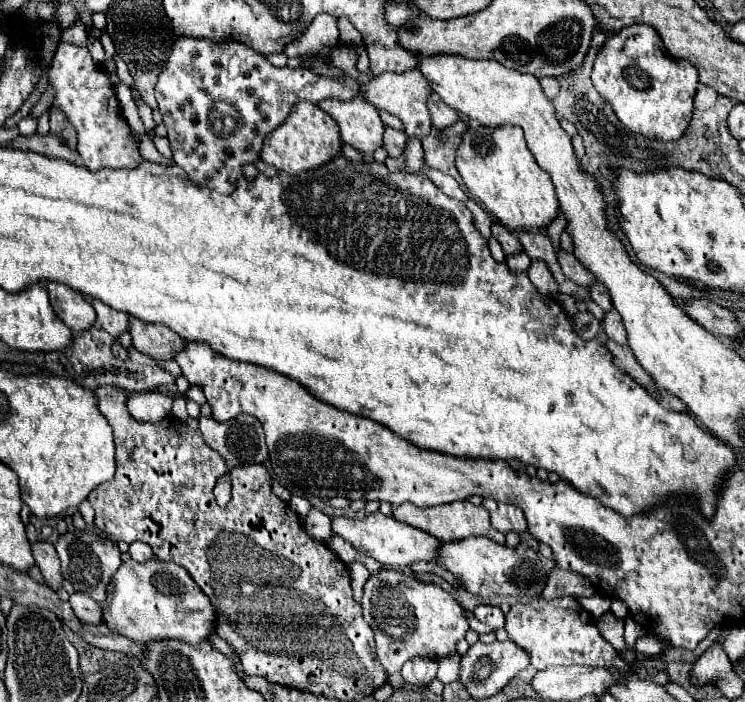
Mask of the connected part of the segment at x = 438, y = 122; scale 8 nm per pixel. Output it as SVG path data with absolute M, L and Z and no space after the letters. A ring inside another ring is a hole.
M432 92L430 98L428 98L428 110L430 110L430 116L432 116L434 128L446 128L446 126L452 126L460 120L458 112L452 110L450 106L444 106L444 102L440 102L436 92Z

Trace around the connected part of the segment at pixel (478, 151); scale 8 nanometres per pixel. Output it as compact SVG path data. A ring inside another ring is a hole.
M470 126L456 152L456 168L470 196L510 230L546 228L558 216L558 198L552 180L536 164L522 130L516 126Z

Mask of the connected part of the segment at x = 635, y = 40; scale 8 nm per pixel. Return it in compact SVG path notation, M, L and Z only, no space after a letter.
M644 24L628 26L618 34L610 36L596 56L592 82L600 92L600 96L612 106L618 120L624 126L628 126L632 132L638 132L646 138L676 140L682 138L682 134L690 126L692 110L694 110L692 100L698 86L698 70L686 58L682 60L672 58L668 50L664 50L664 44L660 42L660 36L656 34L656 30L652 30L652 26L644 26Z

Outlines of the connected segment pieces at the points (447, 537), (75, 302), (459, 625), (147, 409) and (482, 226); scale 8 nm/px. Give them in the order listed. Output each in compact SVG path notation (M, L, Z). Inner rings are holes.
M456 500L452 504L444 504L444 506L436 506L436 508L418 508L418 506L412 506L412 504L404 502L398 508L394 508L392 516L400 522L406 522L410 526L418 526L420 530L426 530L428 534L434 534L442 542L454 542L454 540L462 540L462 538L468 538L468 536L486 536L486 538L490 538L498 544L504 544L504 534L500 534L498 530L494 530L490 526L488 510L484 510L484 506L476 506L468 500Z
M50 282L48 284L48 294L50 294L50 304L56 312L56 316L72 330L72 332L82 332L92 328L96 322L96 310L84 298L82 294L76 294L64 284Z
M386 568L366 580L362 614L374 630L376 656L388 674L400 672L404 662L416 656L442 660L448 654L454 654L456 642L462 640L470 628L464 616L464 608L438 584L426 584L416 580L412 574ZM386 590L392 594L392 598L390 594L384 596Z
M156 390L132 392L128 398L128 410L138 422L160 422L172 410L172 396Z
M468 200L466 202L466 206L470 208L470 212L474 214L474 224L476 224L476 228L482 232L482 236L484 238L490 238L490 226L492 226L492 218L476 204L476 200Z

